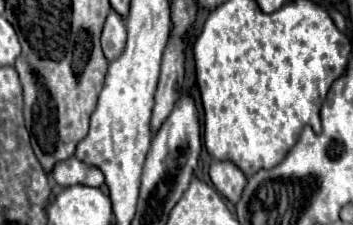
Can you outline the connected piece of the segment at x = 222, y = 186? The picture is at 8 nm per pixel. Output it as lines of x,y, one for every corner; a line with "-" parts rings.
213,160
209,176
213,186
219,190
219,194
225,196
229,202
237,204
237,198
241,198
241,190
245,188
247,182
245,174
231,162

